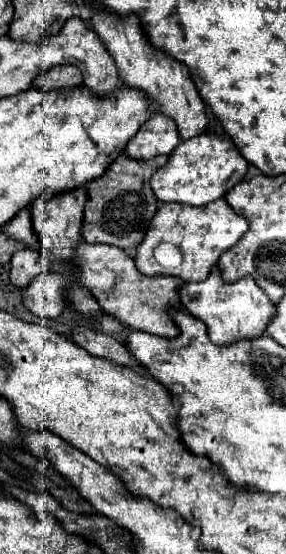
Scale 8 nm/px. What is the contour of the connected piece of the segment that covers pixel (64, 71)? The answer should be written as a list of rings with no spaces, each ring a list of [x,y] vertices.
[[[58,65],[46,73],[40,73],[32,87],[42,91],[54,91],[54,89],[74,89],[82,85],[82,73],[74,65]]]

